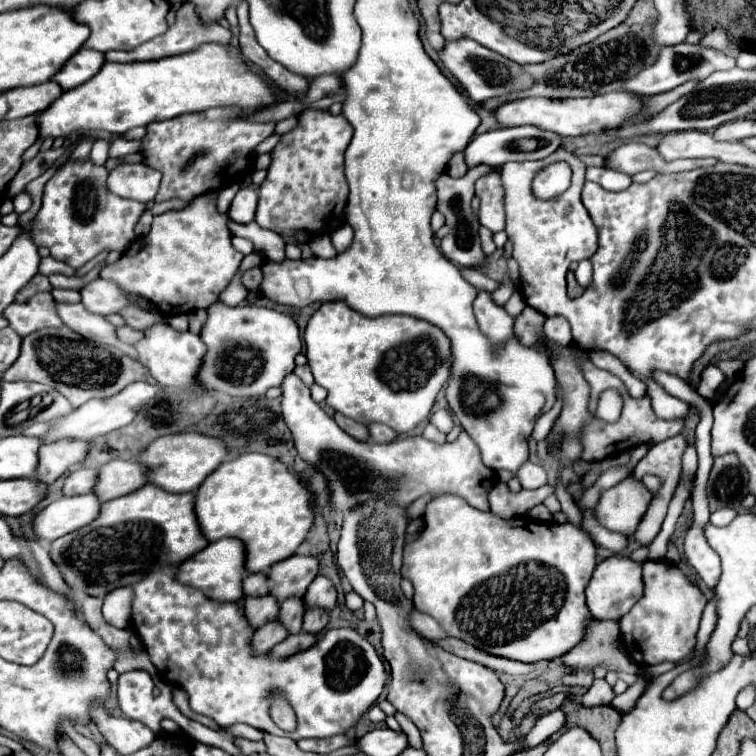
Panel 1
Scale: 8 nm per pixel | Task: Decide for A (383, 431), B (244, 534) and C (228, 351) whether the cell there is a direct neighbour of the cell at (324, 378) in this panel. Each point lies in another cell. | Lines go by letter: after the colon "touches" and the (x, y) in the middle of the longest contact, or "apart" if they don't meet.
A: touches (387, 425)
B: apart
C: touches (302, 342)

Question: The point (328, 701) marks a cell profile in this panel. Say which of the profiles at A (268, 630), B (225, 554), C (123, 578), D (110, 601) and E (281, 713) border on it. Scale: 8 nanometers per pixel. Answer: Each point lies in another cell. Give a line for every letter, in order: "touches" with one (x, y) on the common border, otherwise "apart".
A: touches (253, 648)
B: touches (200, 589)
C: touches (153, 570)
D: touches (130, 607)
E: touches (291, 709)

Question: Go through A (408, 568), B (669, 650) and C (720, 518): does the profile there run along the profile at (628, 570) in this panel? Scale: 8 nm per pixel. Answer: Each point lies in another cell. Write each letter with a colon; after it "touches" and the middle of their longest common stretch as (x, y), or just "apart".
A: touches (585, 594)
B: touches (641, 596)
C: apart

